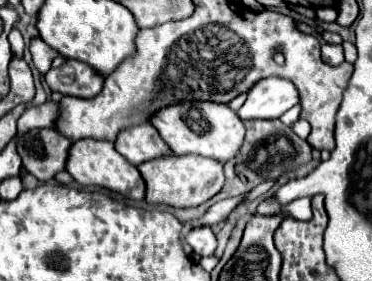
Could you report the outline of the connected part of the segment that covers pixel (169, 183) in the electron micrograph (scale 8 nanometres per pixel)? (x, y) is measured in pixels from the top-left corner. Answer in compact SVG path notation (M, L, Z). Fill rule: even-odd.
M167 154L157 160L149 160L137 166L147 192L145 192L145 202L147 204L167 204L175 208L193 208L203 202L207 202L213 194L217 194L223 188L223 164L211 158L203 156L175 156Z

